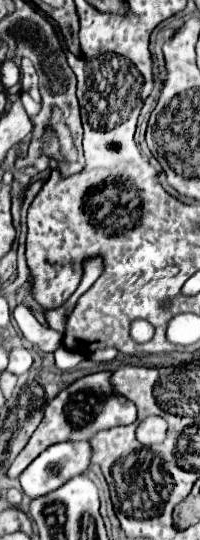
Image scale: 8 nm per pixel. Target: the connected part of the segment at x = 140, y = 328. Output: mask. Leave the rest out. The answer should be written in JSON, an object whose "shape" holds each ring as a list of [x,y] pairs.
{"shape":[[[135,320],[131,324],[130,335],[138,343],[144,343],[151,340],[154,335],[154,327],[146,320]]]}

